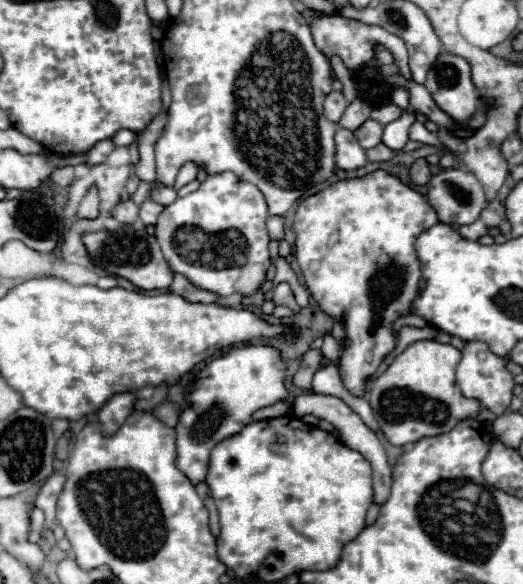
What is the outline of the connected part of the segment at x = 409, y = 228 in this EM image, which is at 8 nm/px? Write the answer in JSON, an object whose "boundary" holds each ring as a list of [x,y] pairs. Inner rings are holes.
{"boundary":[[[375,170],[363,178],[333,182],[297,206],[293,224],[297,234],[295,258],[303,272],[305,286],[319,308],[329,314],[333,322],[345,324],[349,344],[341,354],[339,370],[345,388],[357,396],[365,392],[367,380],[397,348],[399,334],[393,330],[393,324],[401,316],[413,314],[413,302],[417,298],[417,286],[421,280],[421,262],[415,252],[415,240],[421,232],[437,222],[439,218],[435,216],[435,208],[427,204],[427,196],[403,184],[387,170]]]}

